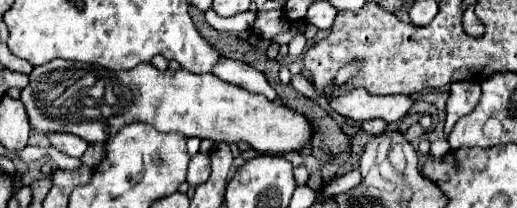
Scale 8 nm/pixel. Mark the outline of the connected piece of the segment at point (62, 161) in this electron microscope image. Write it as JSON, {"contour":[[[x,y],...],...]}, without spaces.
{"contour":[[[53,146],[47,148],[47,156],[49,156],[49,158],[53,160],[53,164],[59,166],[59,168],[77,168],[77,166],[81,166],[81,160],[79,160],[79,158],[69,158],[69,156],[57,152]]]}

